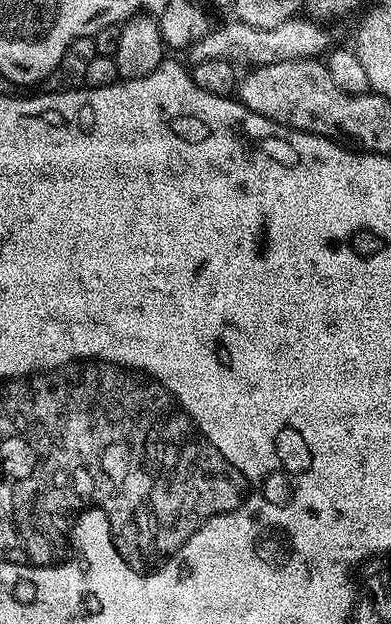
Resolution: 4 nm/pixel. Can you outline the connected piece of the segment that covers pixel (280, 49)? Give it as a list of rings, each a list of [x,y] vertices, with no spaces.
[[[296,17],[289,21],[281,21],[281,25],[273,29],[257,29],[253,25],[245,25],[238,21],[230,22],[225,27],[216,26],[208,31],[204,39],[197,41],[197,45],[189,48],[189,55],[192,55],[195,63],[206,59],[230,59],[240,64],[241,62],[251,63],[247,65],[257,68],[277,65],[281,61],[319,59],[328,50],[325,31],[327,29],[309,17]]]

